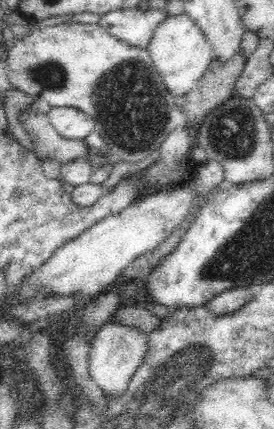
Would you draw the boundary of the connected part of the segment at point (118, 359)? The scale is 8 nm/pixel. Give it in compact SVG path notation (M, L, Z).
M102 324L94 333L88 356L90 378L104 390L107 397L120 397L128 383L141 365L144 354L148 352L149 334L124 324Z

